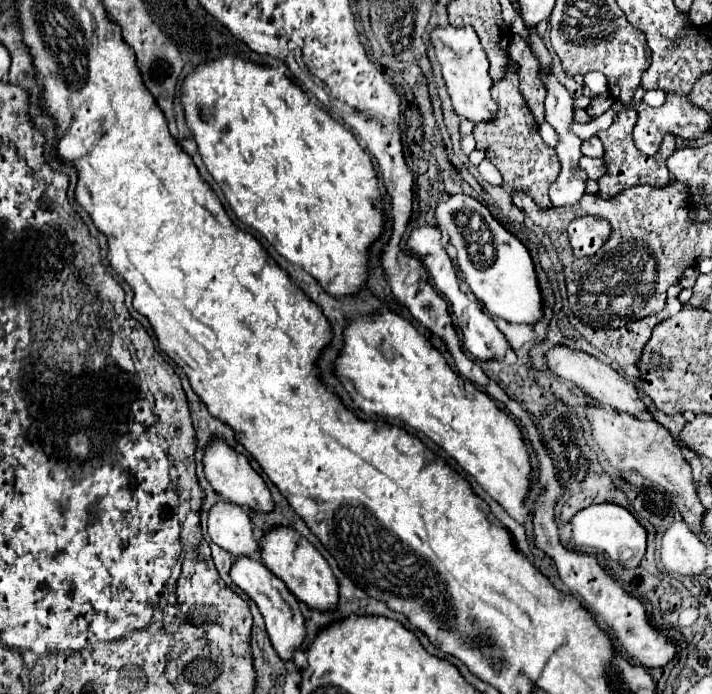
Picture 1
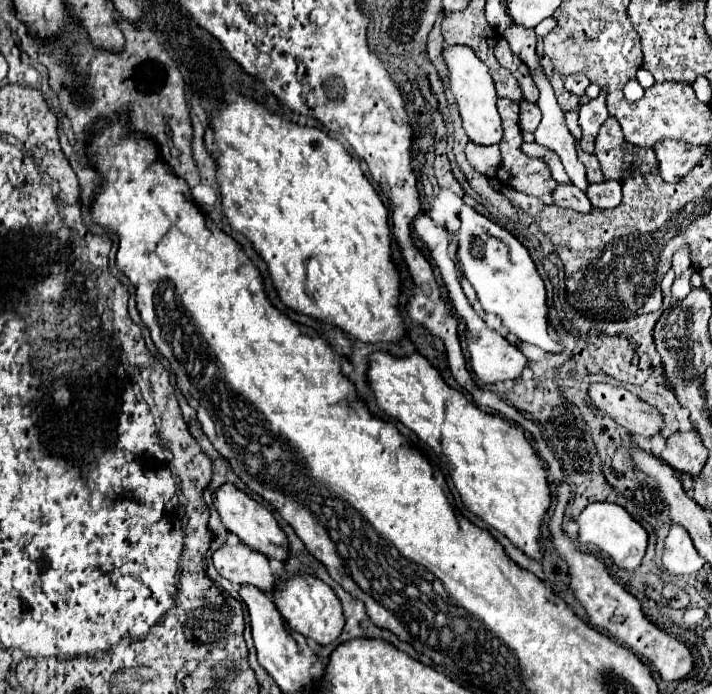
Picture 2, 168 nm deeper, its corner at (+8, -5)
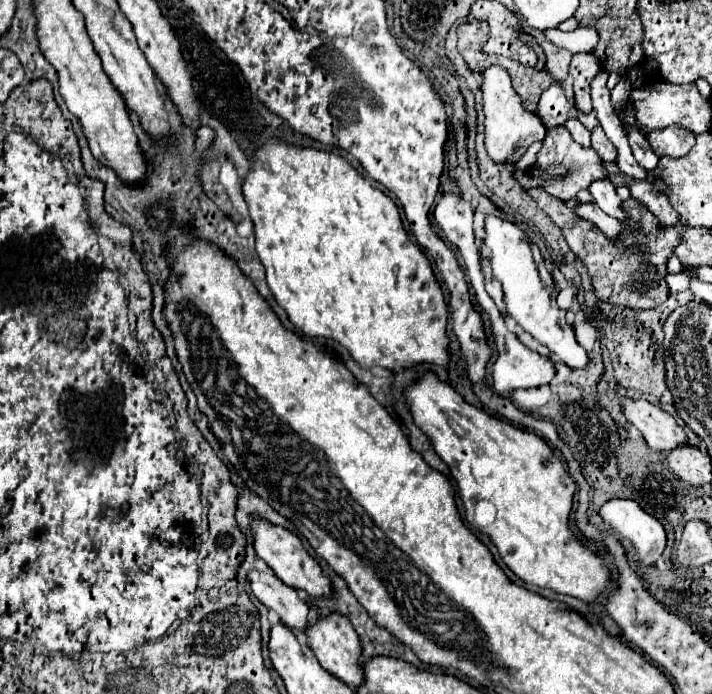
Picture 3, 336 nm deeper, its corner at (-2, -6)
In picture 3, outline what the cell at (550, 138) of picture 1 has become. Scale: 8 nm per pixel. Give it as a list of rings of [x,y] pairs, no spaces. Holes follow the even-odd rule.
[[[490,66],[482,74],[482,94],[484,94],[484,126],[486,126],[486,150],[496,164],[516,164],[526,148],[534,142],[540,142],[546,134],[546,126],[534,112],[528,112],[522,106],[520,96],[514,92],[508,72],[500,66]]]

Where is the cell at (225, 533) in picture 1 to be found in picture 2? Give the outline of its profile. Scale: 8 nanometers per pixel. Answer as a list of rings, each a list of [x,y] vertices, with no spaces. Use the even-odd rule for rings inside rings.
[[[226,541],[220,549],[212,553],[212,563],[216,571],[236,585],[254,585],[262,591],[272,591],[276,585],[276,575],[268,565],[268,557],[254,551],[244,541],[230,545]]]

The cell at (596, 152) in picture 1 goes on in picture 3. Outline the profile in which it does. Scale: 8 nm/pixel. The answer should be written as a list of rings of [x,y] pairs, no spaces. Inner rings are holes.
[[[600,126],[594,128],[592,132],[592,148],[598,152],[598,156],[604,160],[604,162],[614,162],[618,152],[616,152],[616,146],[606,138],[606,134],[602,132]]]

